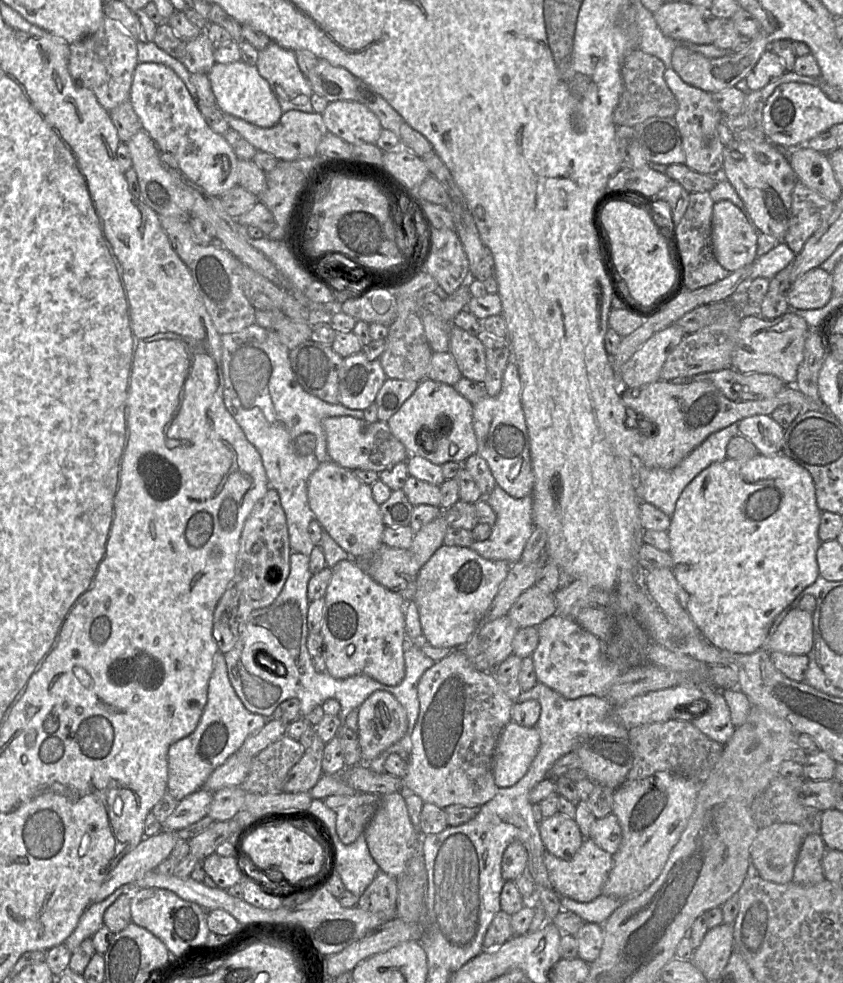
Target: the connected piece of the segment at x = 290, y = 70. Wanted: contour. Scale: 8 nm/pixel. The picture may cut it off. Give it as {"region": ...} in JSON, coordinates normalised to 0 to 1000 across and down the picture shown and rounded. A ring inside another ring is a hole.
{"region":[[[325,42],[306,54],[305,70],[308,76],[316,80],[329,99],[335,114],[355,112],[364,115],[374,114],[369,107],[370,89],[355,69],[351,52],[333,48]]]}

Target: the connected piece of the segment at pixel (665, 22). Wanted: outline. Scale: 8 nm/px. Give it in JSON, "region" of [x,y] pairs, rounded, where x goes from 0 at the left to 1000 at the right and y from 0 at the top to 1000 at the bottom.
{"region":[[[788,3],[775,13],[785,34],[797,40],[840,46],[846,39],[840,31],[840,13],[821,3]]]}

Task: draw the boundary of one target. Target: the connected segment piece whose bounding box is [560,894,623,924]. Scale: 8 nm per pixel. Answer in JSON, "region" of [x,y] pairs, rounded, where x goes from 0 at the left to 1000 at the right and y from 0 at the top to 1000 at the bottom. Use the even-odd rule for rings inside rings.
{"region":[[[712,909],[700,918],[686,918],[671,911],[664,911],[667,926],[684,930],[693,938],[714,940],[739,916]]]}

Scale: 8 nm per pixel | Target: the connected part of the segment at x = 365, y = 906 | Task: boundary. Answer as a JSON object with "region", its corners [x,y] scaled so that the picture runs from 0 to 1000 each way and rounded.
{"region":[[[450,886],[442,897],[426,913],[423,922],[433,927],[456,931],[458,936],[471,932],[471,893]]]}

